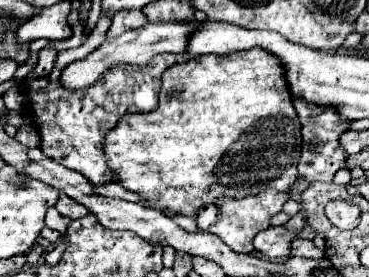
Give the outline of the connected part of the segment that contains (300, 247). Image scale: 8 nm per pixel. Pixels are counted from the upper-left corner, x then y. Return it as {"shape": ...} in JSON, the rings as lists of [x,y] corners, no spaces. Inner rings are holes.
{"shape":[[[296,238],[292,242],[292,248],[290,248],[290,256],[304,256],[304,258],[322,258],[324,256],[324,250],[316,248],[312,244],[312,240],[302,240],[302,238]]]}

